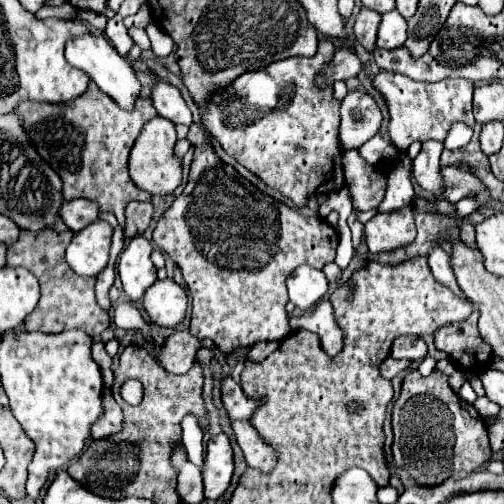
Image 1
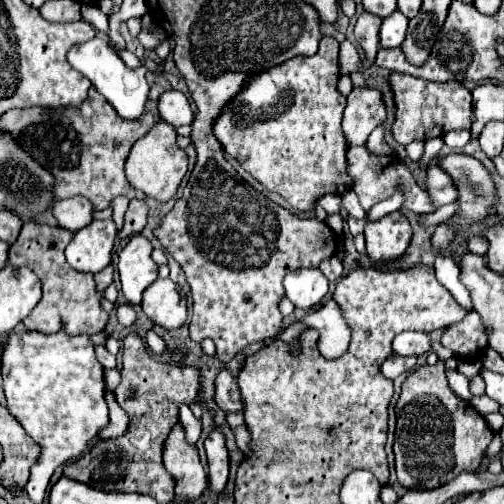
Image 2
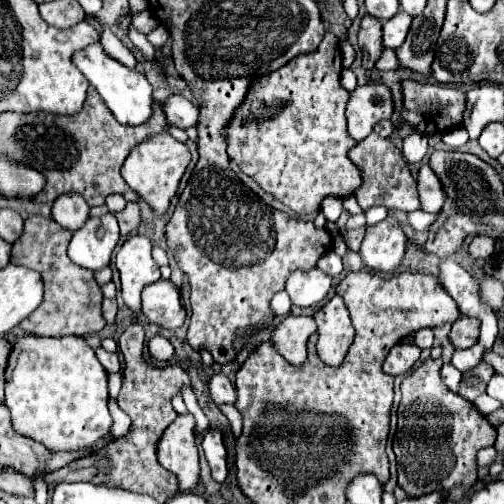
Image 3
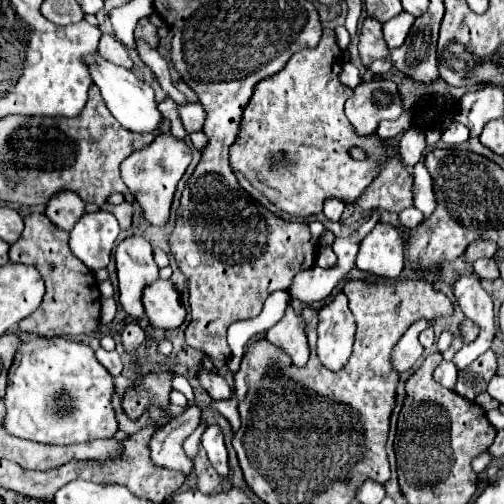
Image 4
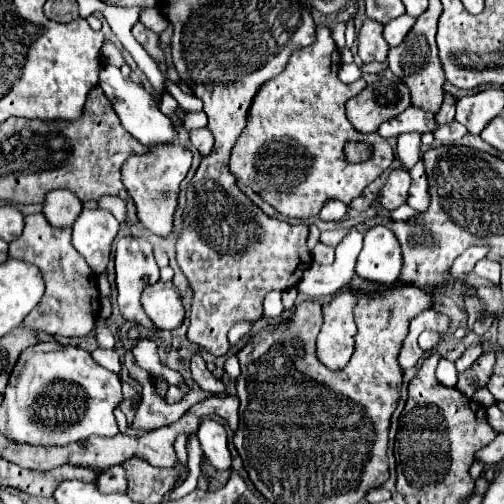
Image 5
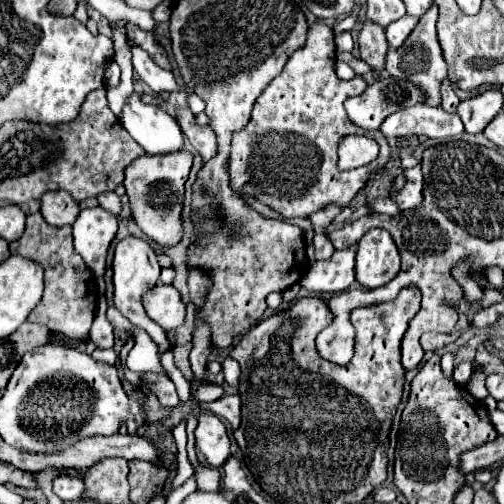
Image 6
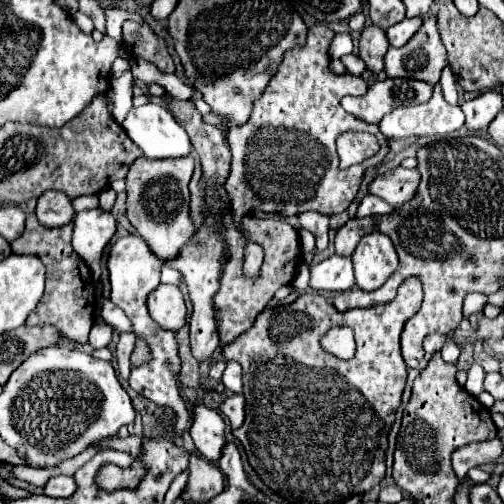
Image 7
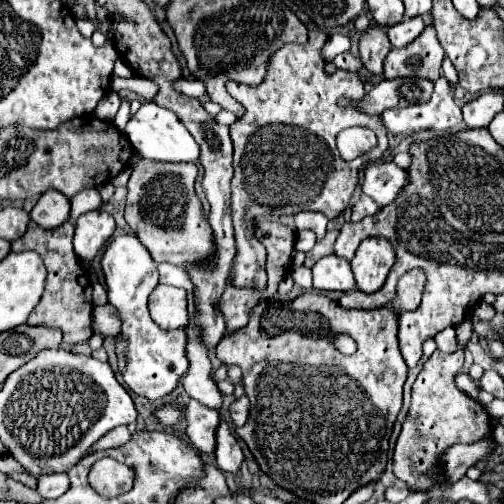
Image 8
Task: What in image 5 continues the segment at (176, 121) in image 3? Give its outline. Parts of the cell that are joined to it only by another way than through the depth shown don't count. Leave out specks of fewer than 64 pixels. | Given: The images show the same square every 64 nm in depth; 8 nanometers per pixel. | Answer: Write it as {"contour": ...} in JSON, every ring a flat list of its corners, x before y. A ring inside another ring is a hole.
{"contour":[[200,110,200,112,186,112,184,124,186,124,186,130,202,128,202,126,206,126,206,116,204,116,202,110]]}

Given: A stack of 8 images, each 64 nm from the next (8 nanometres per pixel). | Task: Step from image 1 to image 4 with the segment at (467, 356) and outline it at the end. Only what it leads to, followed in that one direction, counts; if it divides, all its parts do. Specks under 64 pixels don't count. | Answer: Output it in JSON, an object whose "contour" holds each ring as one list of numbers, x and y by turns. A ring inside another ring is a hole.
{"contour":[[464,320,464,322,462,322,462,330,460,330,460,334,462,334,462,338,464,338,464,344,476,340,478,332,480,332,480,326,478,326,478,324,472,324,470,320]]}

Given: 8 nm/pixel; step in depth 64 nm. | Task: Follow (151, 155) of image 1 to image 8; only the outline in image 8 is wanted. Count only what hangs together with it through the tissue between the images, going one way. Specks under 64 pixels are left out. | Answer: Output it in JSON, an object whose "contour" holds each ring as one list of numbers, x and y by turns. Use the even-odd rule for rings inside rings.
{"contour":[[142,158,132,168,124,218,148,248,154,262,190,268,194,264,208,264,216,252,214,232,204,218,202,202,194,190,196,176,196,164,164,164]]}

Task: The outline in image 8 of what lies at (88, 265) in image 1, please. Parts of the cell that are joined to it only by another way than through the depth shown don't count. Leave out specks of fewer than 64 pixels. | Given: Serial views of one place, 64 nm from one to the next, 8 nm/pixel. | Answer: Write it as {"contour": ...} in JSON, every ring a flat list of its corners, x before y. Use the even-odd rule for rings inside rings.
{"contour":[[92,210,78,218,76,232,74,232,74,250,80,258,92,260,96,252,108,242,114,234,114,218,108,212]]}

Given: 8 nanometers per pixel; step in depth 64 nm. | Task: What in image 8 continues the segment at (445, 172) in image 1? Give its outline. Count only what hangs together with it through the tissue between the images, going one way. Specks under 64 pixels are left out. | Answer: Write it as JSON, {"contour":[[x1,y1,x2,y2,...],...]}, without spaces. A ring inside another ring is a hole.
{"contour":[[394,162,370,164,364,170,362,192,370,196,376,204,390,204,396,198,396,192,406,184,408,176,404,176,404,168,398,168]]}

